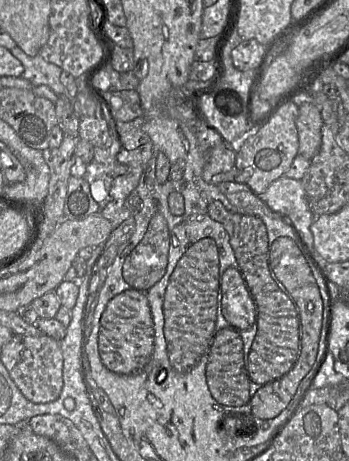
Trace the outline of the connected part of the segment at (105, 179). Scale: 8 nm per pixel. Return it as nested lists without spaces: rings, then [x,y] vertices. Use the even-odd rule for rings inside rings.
[[[100,94],[95,95],[100,101],[102,115],[104,116],[111,135],[109,146],[95,146],[92,160],[85,168],[79,168],[73,175],[81,175],[90,185],[93,198],[99,204],[110,201],[109,187],[117,176],[126,174],[129,168],[117,161],[117,154],[122,150],[122,144],[116,131],[116,121],[111,115],[107,102]]]

